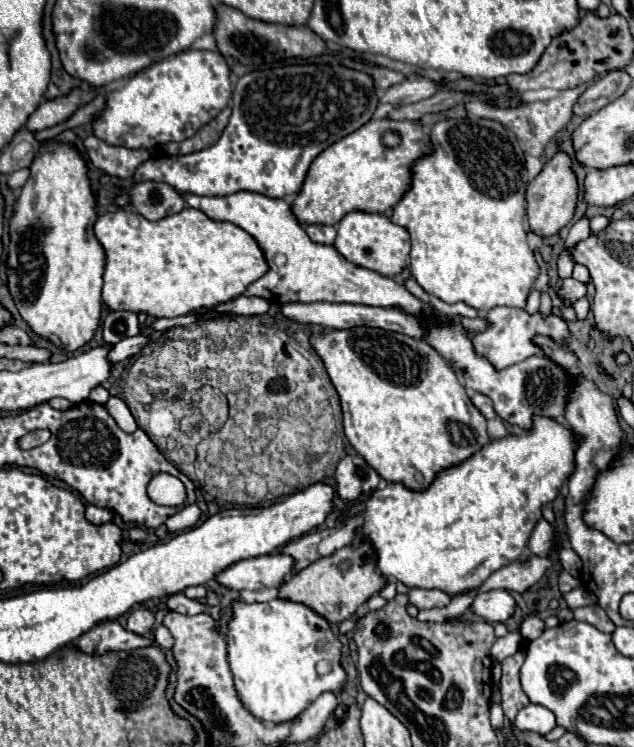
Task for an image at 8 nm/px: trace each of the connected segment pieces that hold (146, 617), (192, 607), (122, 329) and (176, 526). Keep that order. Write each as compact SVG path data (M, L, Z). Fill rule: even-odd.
M132 609L128 615L128 629L136 631L138 635L144 635L154 625L154 613L150 609Z
M174 593L166 599L166 607L170 611L178 611L178 613L184 613L184 615L196 615L196 613L202 613L206 611L208 607L198 603L198 601L192 601L188 599L184 593Z
M108 311L102 323L102 339L108 345L116 345L126 337L140 333L138 315L132 311Z
M188 505L184 509L180 509L176 515L172 515L168 521L166 521L166 529L168 529L168 535L172 533L180 533L180 531L186 531L190 527L194 527L200 519L202 511L198 505Z

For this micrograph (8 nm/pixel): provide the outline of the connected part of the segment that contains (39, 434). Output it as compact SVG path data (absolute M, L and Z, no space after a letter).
M34 431L34 433L28 433L28 435L24 435L22 437L22 447L24 449L32 449L32 447L38 447L38 445L42 445L42 443L46 443L50 439L50 435L48 435L48 431Z

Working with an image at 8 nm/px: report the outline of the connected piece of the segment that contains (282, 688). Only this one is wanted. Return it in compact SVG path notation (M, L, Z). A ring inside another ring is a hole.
M282 597L266 603L234 601L226 643L236 691L262 721L290 721L324 691L340 693L346 681L340 665L342 643L332 631L330 621L304 603Z

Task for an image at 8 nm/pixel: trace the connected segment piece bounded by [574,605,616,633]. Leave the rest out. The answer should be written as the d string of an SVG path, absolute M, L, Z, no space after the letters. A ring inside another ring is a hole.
M588 605L588 607L578 607L574 609L574 617L578 621L586 621L590 625L594 625L598 631L602 633L612 633L616 629L616 625L608 619L606 611L600 605Z

